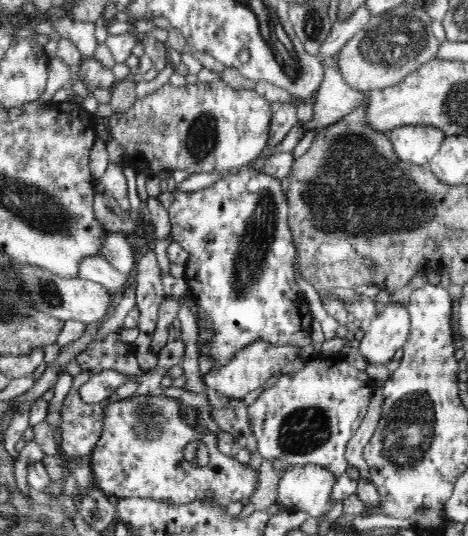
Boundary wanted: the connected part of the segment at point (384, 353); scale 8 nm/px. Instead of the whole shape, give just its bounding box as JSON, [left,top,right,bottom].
[360,301,410,364]

